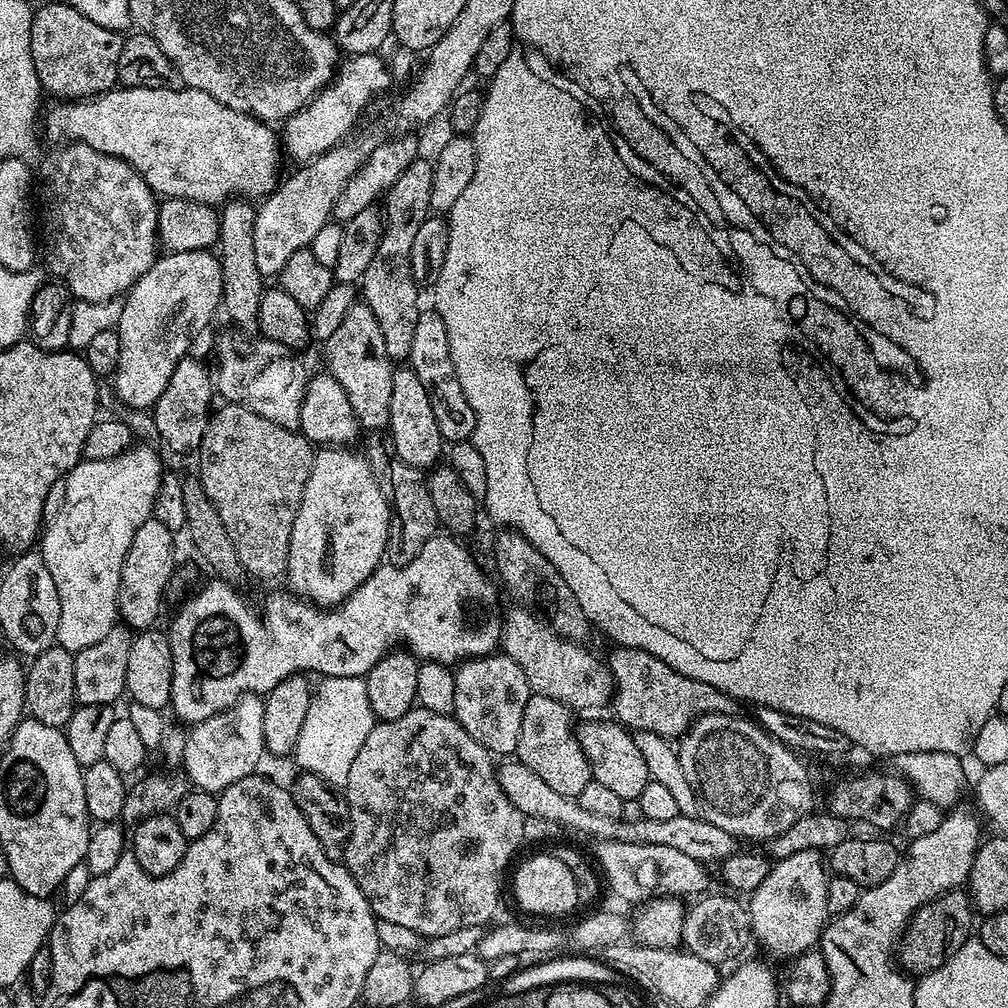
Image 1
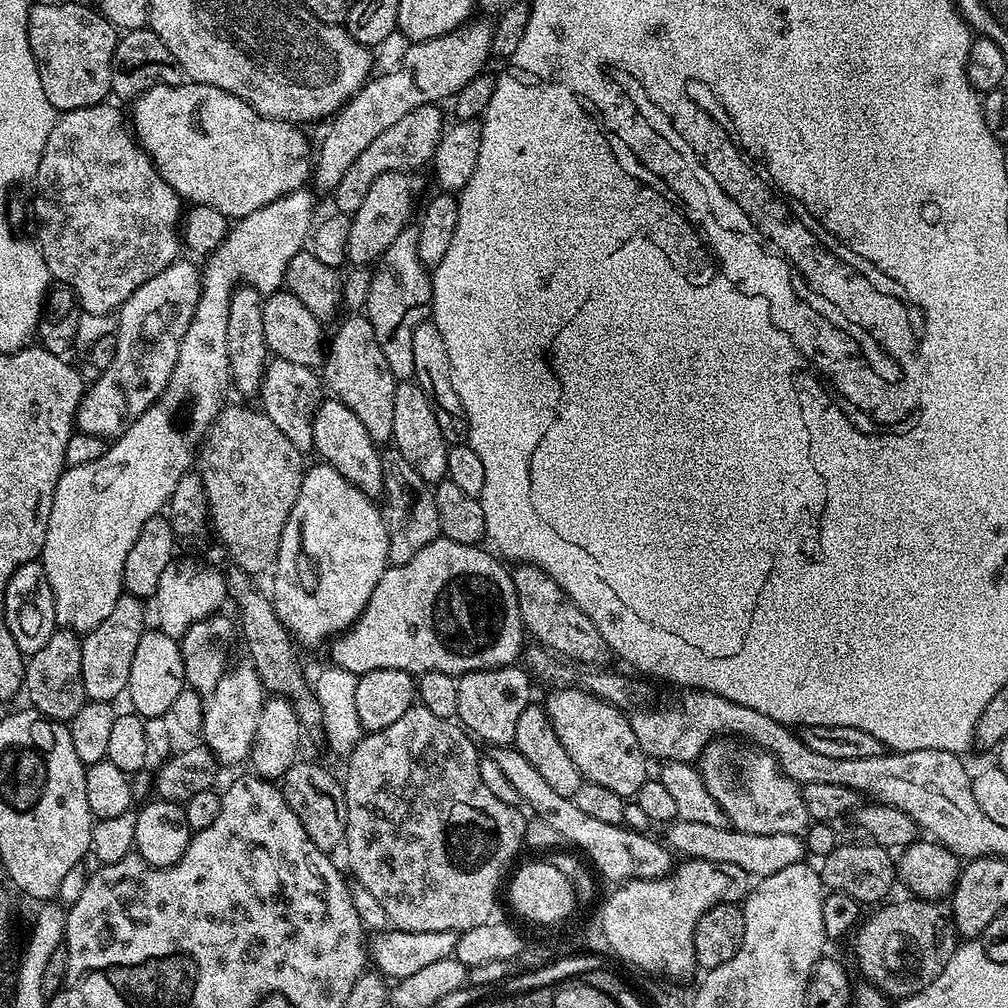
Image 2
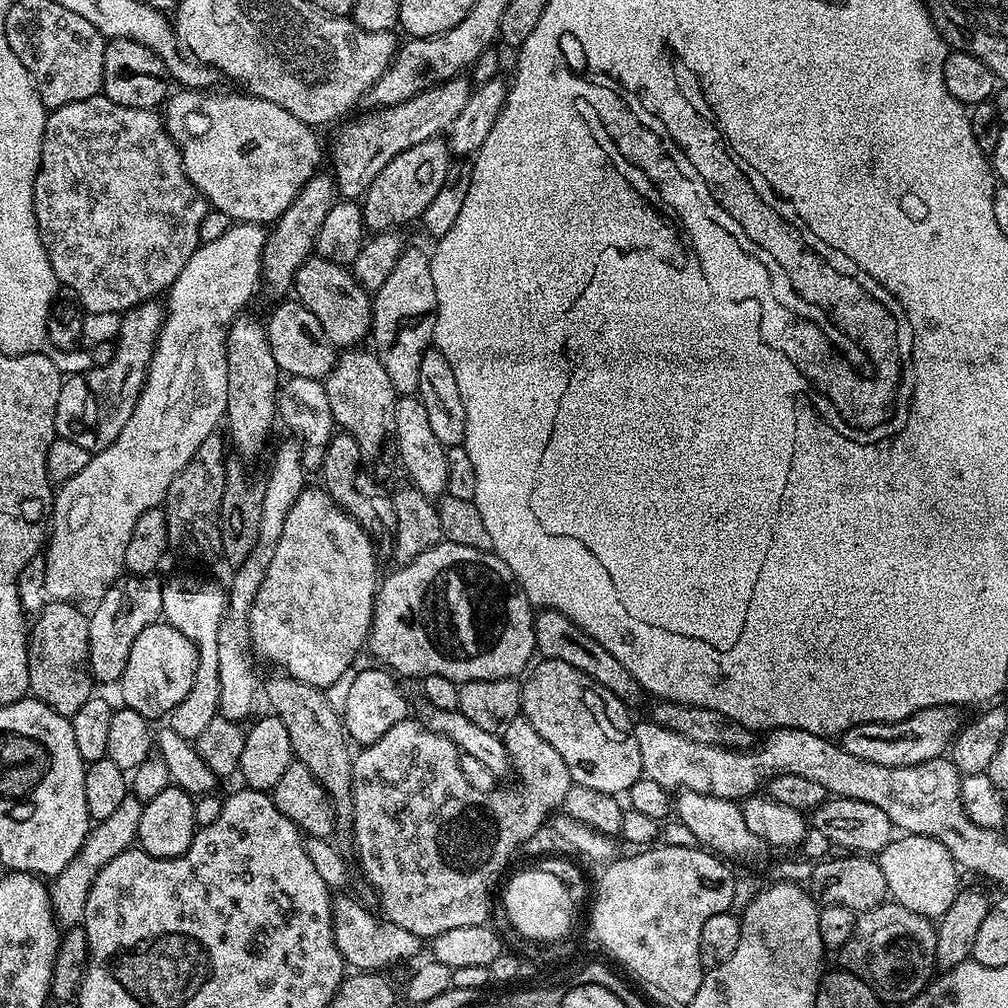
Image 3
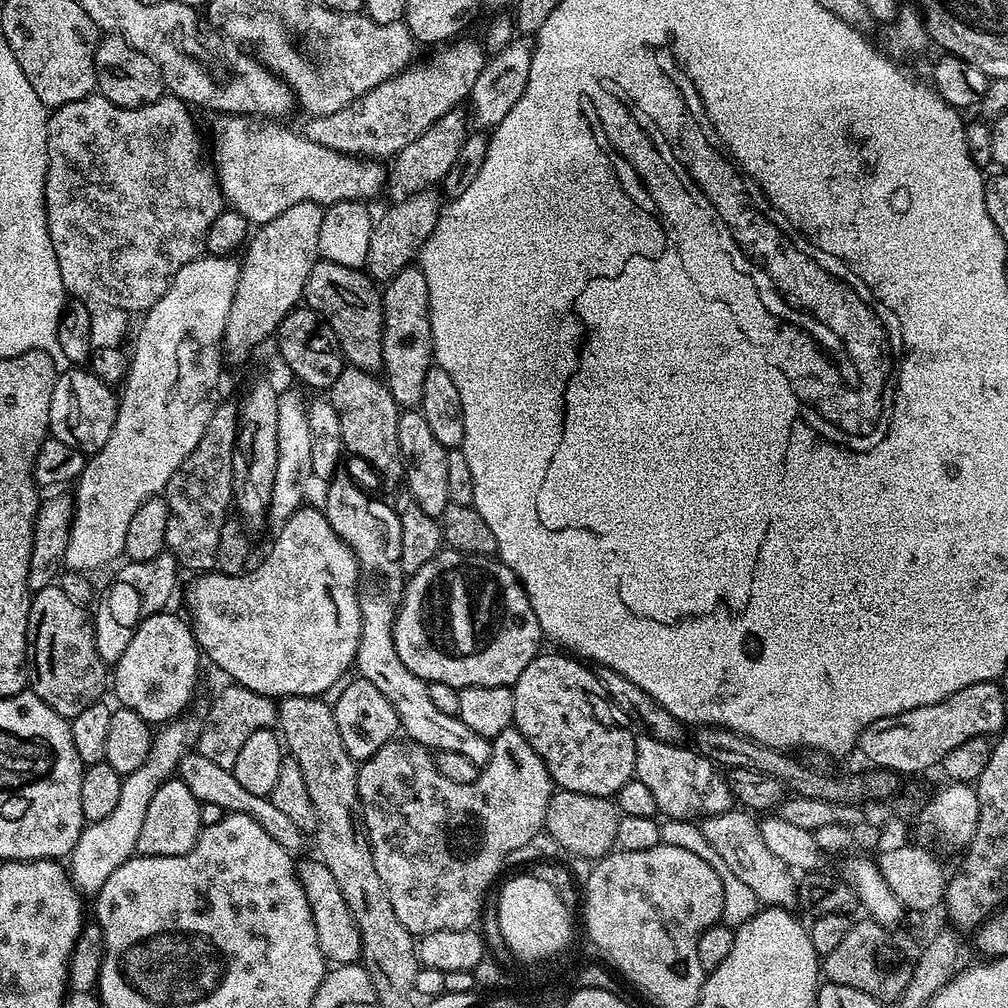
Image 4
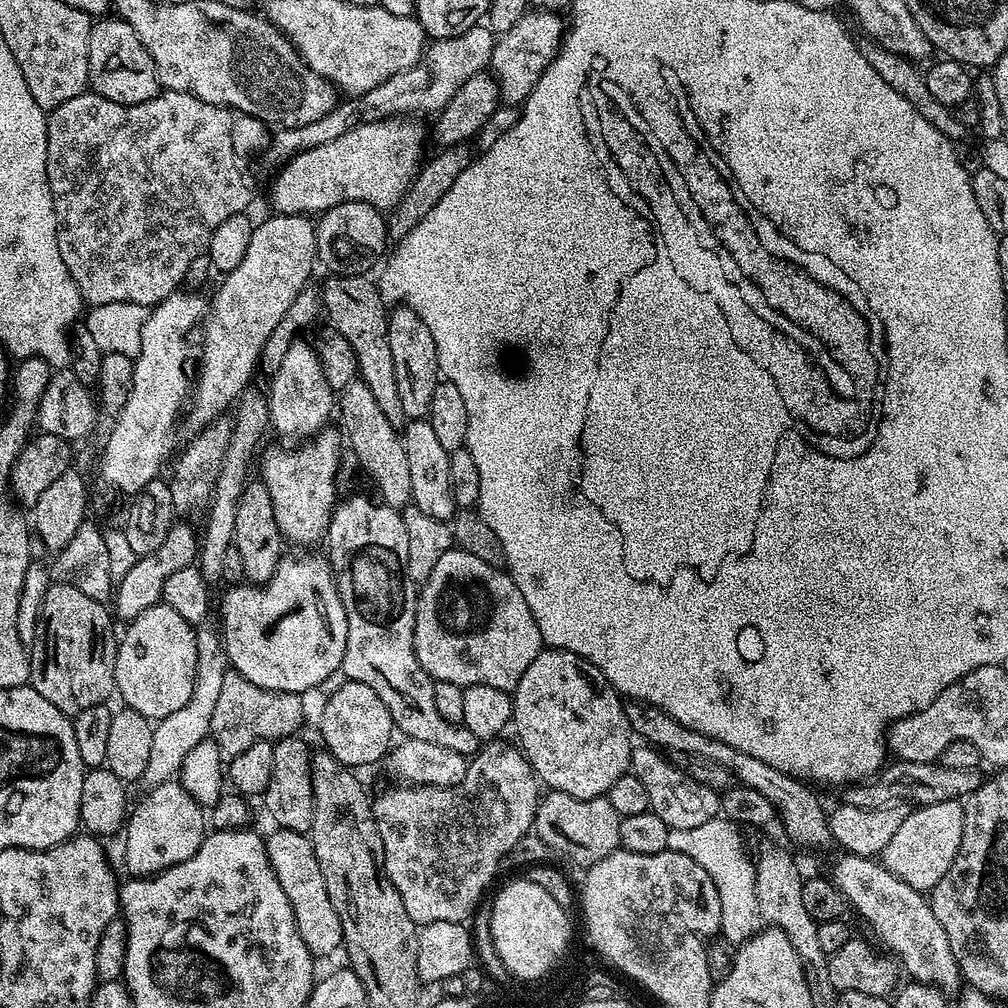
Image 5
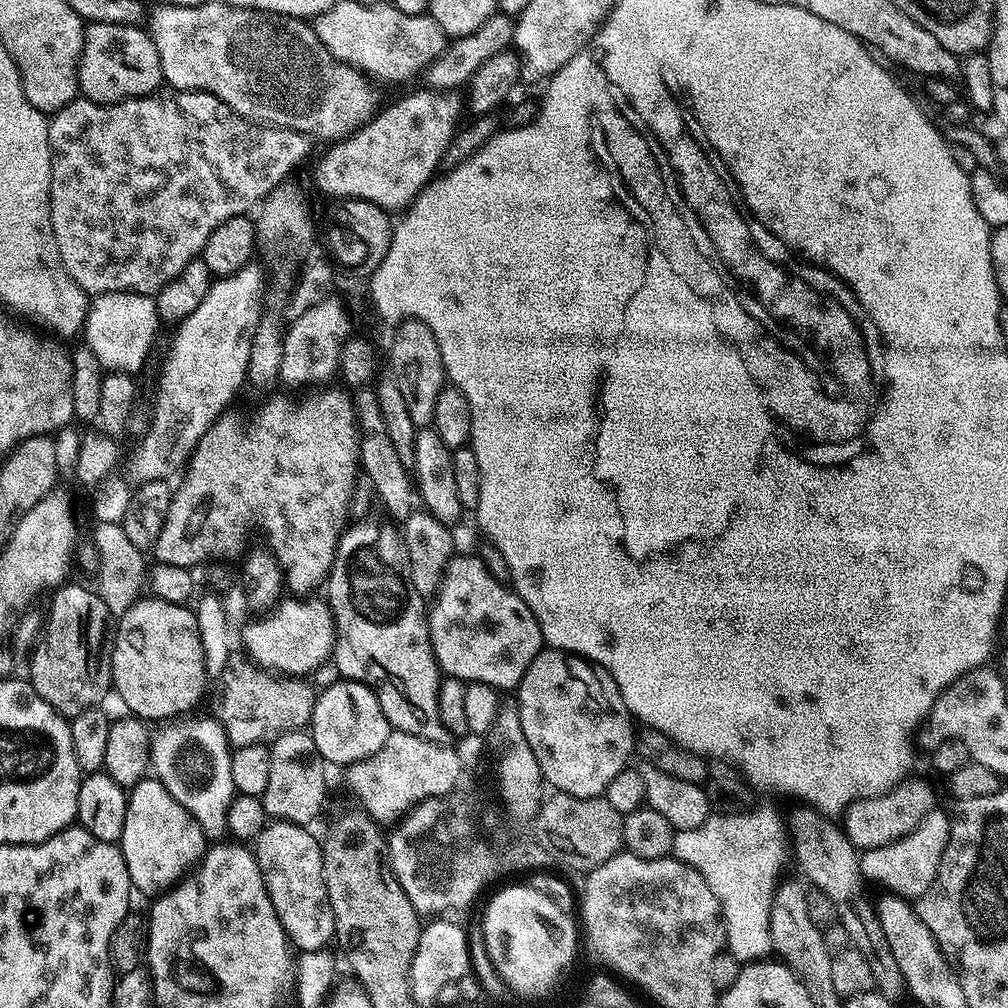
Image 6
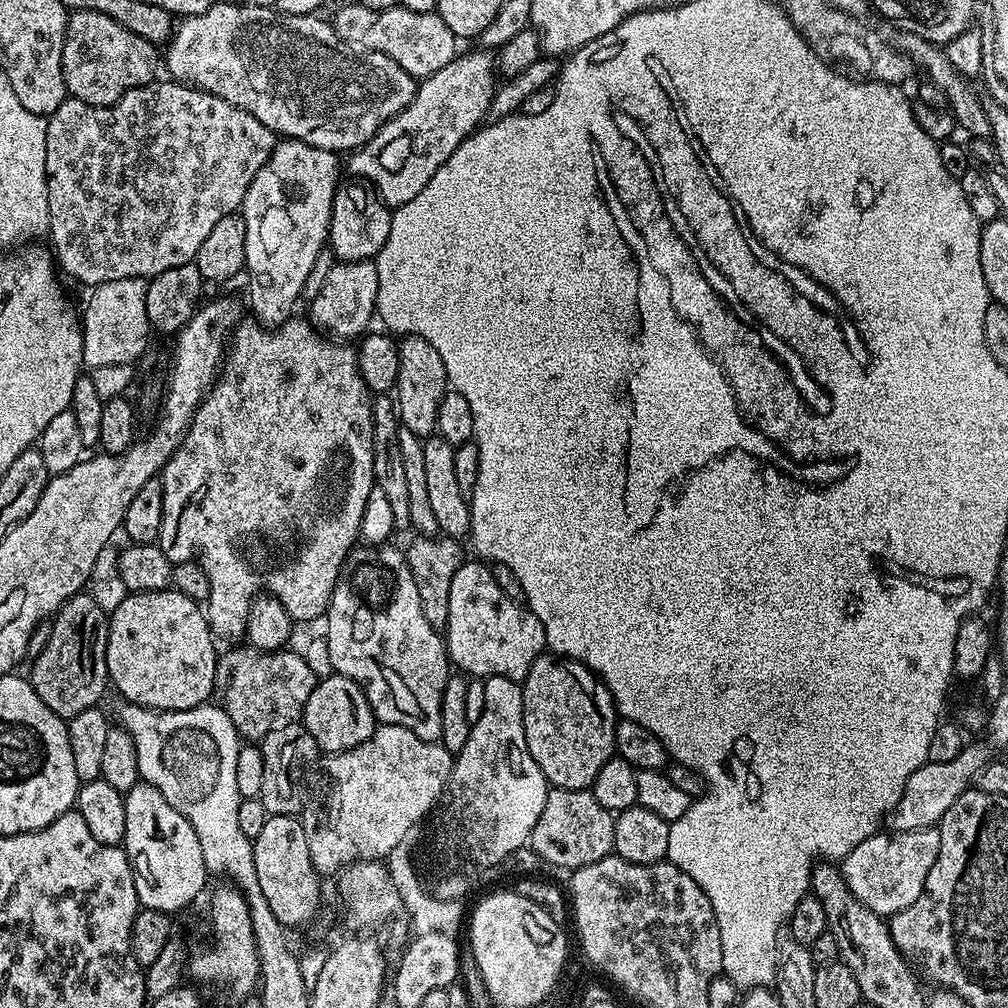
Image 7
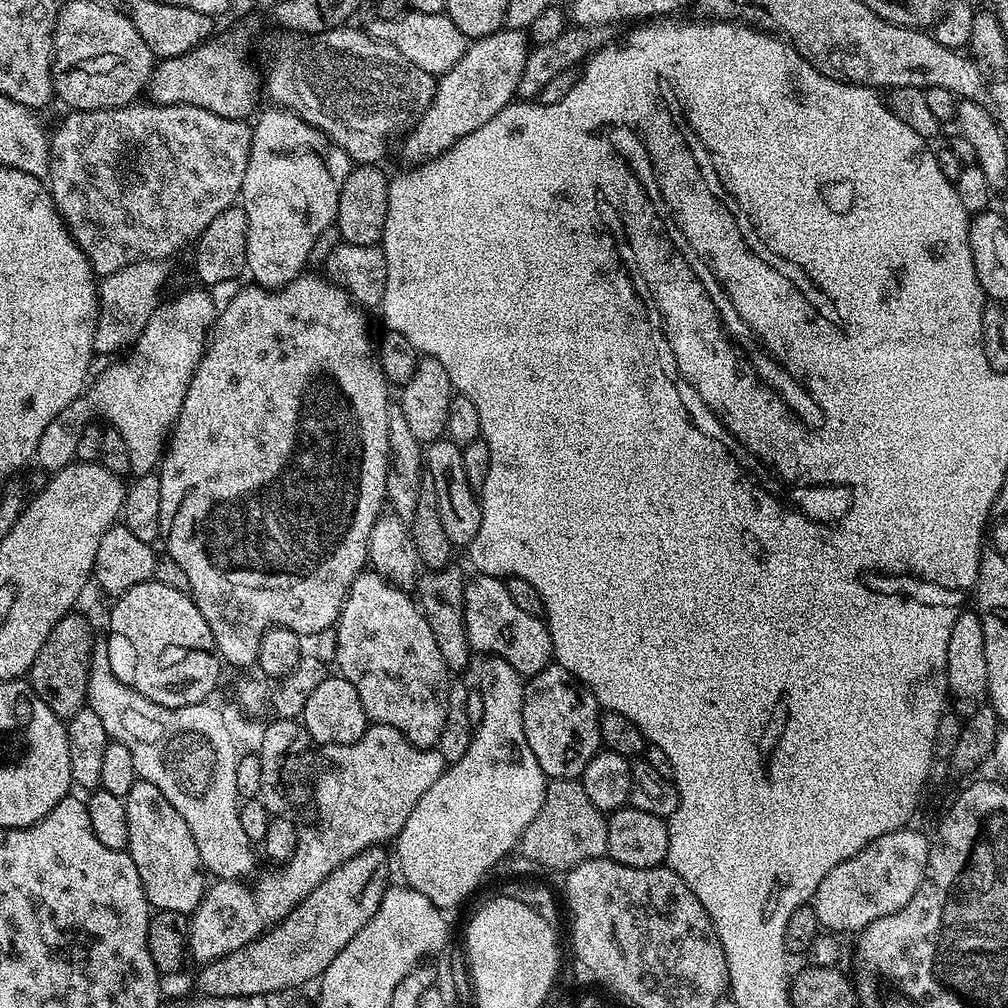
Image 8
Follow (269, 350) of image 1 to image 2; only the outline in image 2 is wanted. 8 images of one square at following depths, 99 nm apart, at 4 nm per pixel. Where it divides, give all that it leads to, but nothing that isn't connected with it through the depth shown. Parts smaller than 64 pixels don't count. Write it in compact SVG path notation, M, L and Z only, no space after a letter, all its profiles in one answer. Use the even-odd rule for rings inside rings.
M273 359L265 369L260 391L263 411L299 452L306 454L313 449L313 414L320 404L323 392L321 377L315 369L286 362L285 359Z

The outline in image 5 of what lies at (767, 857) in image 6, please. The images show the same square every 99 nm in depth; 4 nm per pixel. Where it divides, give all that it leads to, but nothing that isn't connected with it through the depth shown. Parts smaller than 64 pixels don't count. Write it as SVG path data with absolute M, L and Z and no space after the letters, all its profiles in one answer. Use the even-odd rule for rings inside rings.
M717 818L704 825L712 830L712 872L718 898L722 900L722 918L719 935L731 944L741 945L749 935L761 927L758 898L756 897L756 865L753 857L744 853L741 829L727 818Z

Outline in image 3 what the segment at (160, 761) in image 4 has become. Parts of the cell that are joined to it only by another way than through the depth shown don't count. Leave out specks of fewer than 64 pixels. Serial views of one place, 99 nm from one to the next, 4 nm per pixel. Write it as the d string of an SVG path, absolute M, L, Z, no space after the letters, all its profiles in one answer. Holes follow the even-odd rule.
M130 794L122 798L122 803L110 814L110 818L93 823L88 830L88 836L84 839L84 844L72 861L51 881L50 895L52 898L52 912L56 916L56 923L61 929L67 930L75 928L83 921L84 910L86 908L86 898L90 894L90 886L94 882L97 874L104 869L107 864L118 854L128 851L137 843L138 822L142 822L142 810L144 804Z

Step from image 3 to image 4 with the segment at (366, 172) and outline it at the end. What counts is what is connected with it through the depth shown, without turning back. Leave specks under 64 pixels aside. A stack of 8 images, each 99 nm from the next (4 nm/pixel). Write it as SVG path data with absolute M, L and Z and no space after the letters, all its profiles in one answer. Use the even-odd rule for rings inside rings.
M464 39L451 41L437 51L441 52L433 60L405 68L354 102L342 106L342 110L312 116L309 124L302 128L302 135L310 138L310 142L318 142L318 146L326 146L347 156L395 157L396 153L410 146L410 142L430 130L430 126L434 126L442 114L450 114L450 110L461 107L471 97L474 82L478 82L478 74L482 74L484 69L486 53L479 39Z

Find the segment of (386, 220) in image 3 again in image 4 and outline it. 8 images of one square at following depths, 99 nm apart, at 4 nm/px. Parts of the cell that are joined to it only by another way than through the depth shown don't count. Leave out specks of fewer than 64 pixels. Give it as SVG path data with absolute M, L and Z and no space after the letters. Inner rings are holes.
M463 107L450 110L450 114L442 114L430 130L423 132L410 146L406 146L401 152L396 153L386 172L386 196L388 200L395 202L405 200L415 192L423 188L431 188L439 185L446 178L452 167L458 162L458 154L461 153L462 144L466 142L470 133L470 120Z

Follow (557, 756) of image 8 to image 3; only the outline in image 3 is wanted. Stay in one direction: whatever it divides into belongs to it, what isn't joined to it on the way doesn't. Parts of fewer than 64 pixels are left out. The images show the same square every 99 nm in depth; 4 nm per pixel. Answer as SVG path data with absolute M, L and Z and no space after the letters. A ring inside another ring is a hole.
M547 658L539 662L527 673L528 681L523 681L520 690L522 715L558 750L573 784L590 786L590 790L602 790L614 797L627 794L644 775L634 720L628 717L629 705L582 670L574 670L570 662Z

